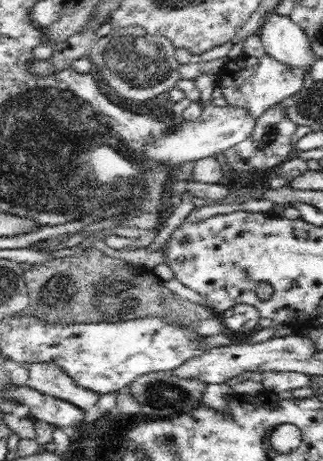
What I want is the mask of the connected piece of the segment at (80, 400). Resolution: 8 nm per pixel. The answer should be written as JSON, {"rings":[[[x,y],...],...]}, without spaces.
{"rings":[[[53,360],[26,363],[24,366],[29,370],[26,382],[28,386],[39,392],[71,401],[83,409],[83,412],[89,410],[99,398],[99,394],[96,392],[77,386],[63,367],[57,365]]]}

